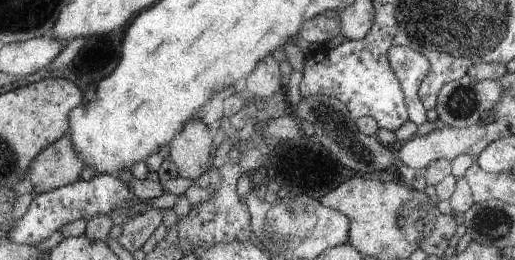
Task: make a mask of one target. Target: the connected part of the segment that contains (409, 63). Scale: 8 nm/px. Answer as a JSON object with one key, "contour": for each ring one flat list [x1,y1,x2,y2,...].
{"contour":[[392,46,388,51,388,61,392,71,395,71,396,79,402,84,411,121,417,126,426,123,427,109,419,98,418,91,430,73,428,58,408,46]]}

